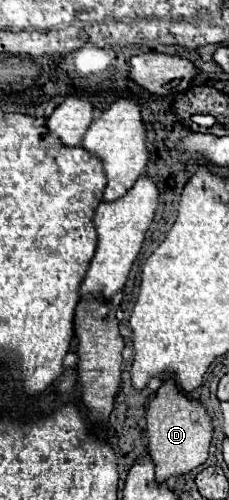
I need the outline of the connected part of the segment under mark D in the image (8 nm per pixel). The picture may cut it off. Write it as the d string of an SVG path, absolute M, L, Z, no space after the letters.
M167 378L151 398L147 410L147 434L149 434L149 456L155 462L155 476L157 482L163 482L169 476L187 474L189 470L205 464L209 444L213 438L213 422L207 408L199 400L187 398L177 388L175 380Z

